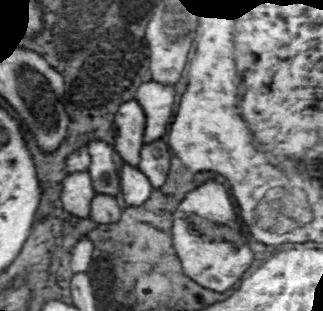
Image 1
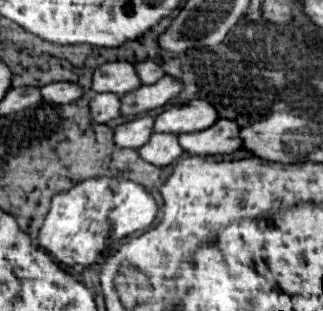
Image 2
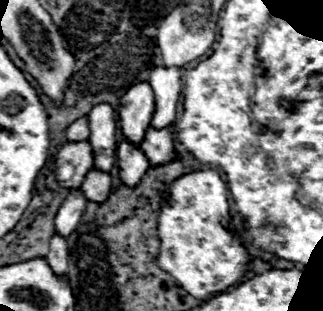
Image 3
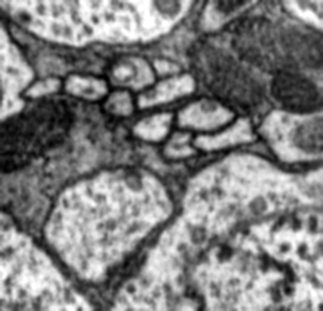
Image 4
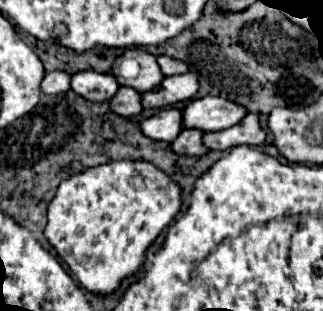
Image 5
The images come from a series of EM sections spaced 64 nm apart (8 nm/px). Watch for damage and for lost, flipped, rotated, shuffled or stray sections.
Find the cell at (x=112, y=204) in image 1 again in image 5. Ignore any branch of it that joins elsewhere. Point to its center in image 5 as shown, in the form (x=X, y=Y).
(x=128, y=103)

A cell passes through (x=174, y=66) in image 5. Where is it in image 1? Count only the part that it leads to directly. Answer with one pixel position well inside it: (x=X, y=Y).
(x=79, y=160)

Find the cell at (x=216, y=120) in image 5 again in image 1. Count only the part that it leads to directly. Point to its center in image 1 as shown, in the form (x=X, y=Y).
(x=129, y=119)

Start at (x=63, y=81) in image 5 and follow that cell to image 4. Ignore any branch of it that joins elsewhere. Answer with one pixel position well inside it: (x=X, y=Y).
(x=45, y=87)

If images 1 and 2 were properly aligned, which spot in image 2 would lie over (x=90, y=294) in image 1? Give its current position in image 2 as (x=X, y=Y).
(x=12, y=112)

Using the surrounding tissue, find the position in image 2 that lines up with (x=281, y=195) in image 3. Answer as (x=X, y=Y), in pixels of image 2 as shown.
(x=165, y=281)

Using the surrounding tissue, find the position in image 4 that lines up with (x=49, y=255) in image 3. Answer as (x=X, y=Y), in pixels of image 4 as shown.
(x=29, y=84)

